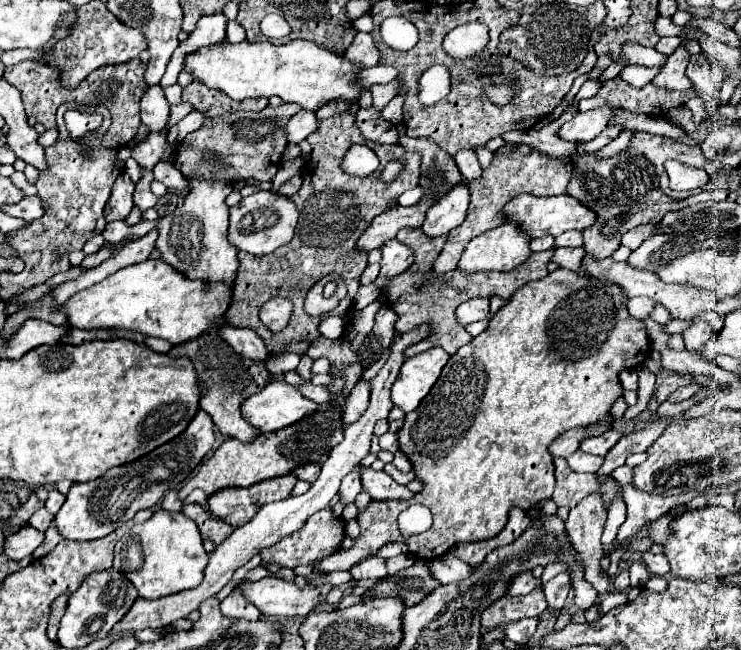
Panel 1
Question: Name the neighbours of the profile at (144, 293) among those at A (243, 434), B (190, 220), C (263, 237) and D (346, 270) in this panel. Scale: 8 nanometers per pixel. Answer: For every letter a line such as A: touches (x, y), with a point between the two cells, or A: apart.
A: touches (195, 338)
B: touches (192, 277)
C: apart
D: touches (231, 302)

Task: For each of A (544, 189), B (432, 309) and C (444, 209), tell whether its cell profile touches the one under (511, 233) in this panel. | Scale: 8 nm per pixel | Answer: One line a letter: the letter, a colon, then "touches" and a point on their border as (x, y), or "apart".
A: touches (473, 238)
B: touches (493, 270)
C: apart

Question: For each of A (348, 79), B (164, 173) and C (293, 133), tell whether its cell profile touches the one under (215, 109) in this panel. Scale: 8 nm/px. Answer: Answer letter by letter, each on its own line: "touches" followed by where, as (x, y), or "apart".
A: touches (226, 93)
B: apart
C: apart

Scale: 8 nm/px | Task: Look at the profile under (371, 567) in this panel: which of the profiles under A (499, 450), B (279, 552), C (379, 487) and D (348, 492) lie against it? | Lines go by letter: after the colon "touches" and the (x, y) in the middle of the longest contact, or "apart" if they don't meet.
A: touches (357, 562)
B: apart
C: apart
D: apart

